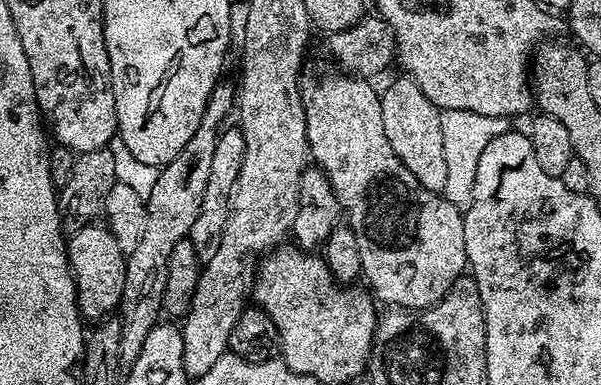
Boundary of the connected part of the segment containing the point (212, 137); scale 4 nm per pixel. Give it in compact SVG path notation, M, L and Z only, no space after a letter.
M226 79L219 80L218 86L208 95L208 107L204 107L204 115L200 127L196 127L196 135L188 139L188 144L184 146L184 151L176 155L167 165L161 166L156 184L152 186L152 195L146 198L146 214L148 220L144 226L144 235L140 243L136 246L136 251L132 251L126 258L126 274L124 275L124 291L122 292L122 303L120 306L120 320L122 330L120 331L120 359L123 366L129 367L136 363L140 355L140 347L144 347L144 339L148 339L148 331L159 324L164 310L162 300L164 299L164 289L168 283L168 261L172 256L172 250L176 243L187 240L190 236L192 223L196 223L196 215L200 213L200 203L204 203L204 187L208 187L208 175L212 168L212 151L216 151L216 139L220 132L222 120L226 116L233 114L236 109L236 89L230 85Z

